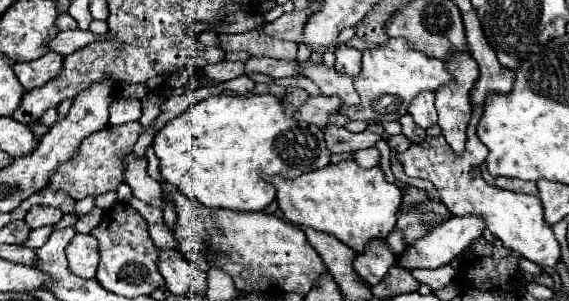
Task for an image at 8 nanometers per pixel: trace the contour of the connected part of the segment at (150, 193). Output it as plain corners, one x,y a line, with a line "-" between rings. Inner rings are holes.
133,154
127,156
129,160
125,160
127,170
125,170
125,182
133,188
135,198
155,206
155,208
163,208
165,200
163,200
163,190
155,180
153,186
153,178
147,174
147,158
135,158

